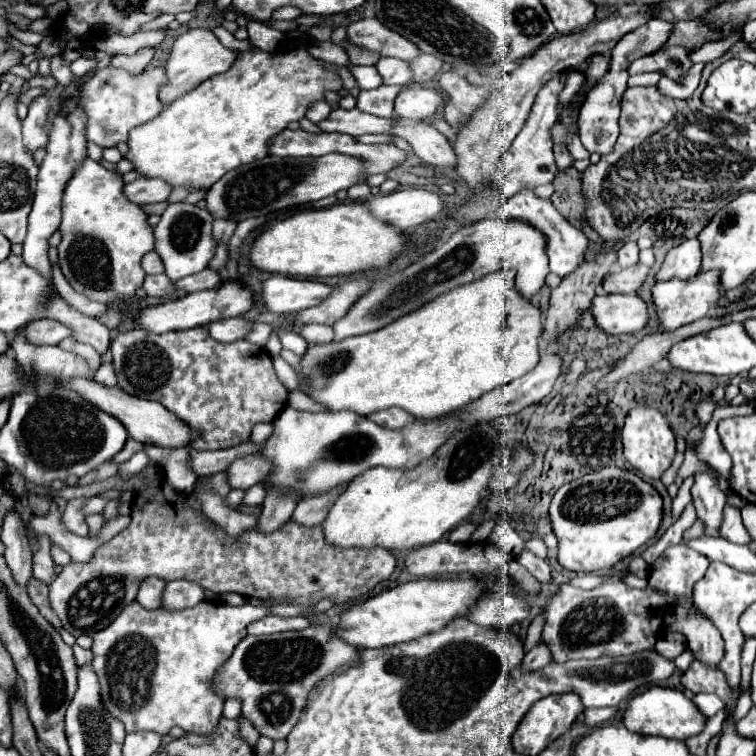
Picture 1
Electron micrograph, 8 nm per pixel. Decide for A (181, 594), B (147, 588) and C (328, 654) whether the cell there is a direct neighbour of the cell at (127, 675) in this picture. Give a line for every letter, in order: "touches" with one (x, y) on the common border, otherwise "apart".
A: touches (183, 608)
B: touches (146, 607)
C: touches (220, 668)

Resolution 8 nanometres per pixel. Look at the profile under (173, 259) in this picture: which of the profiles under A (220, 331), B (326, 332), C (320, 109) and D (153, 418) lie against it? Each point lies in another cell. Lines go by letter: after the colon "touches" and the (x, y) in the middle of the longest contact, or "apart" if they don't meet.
A: apart
B: apart
C: apart
D: apart

